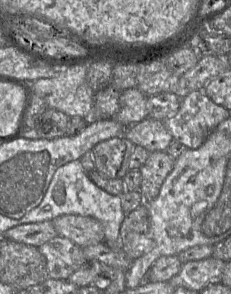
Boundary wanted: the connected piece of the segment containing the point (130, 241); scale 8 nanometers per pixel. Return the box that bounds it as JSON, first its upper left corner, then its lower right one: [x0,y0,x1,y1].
[119,203,155,260]

